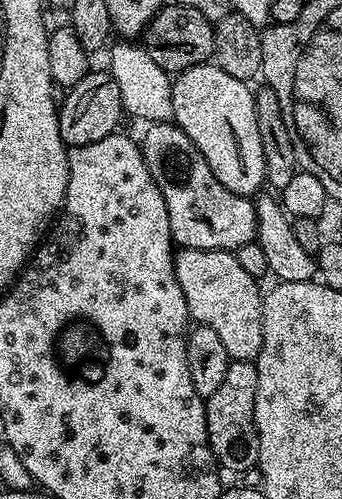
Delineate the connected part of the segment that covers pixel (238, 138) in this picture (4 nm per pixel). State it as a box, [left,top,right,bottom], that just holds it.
[171,62,266,197]

